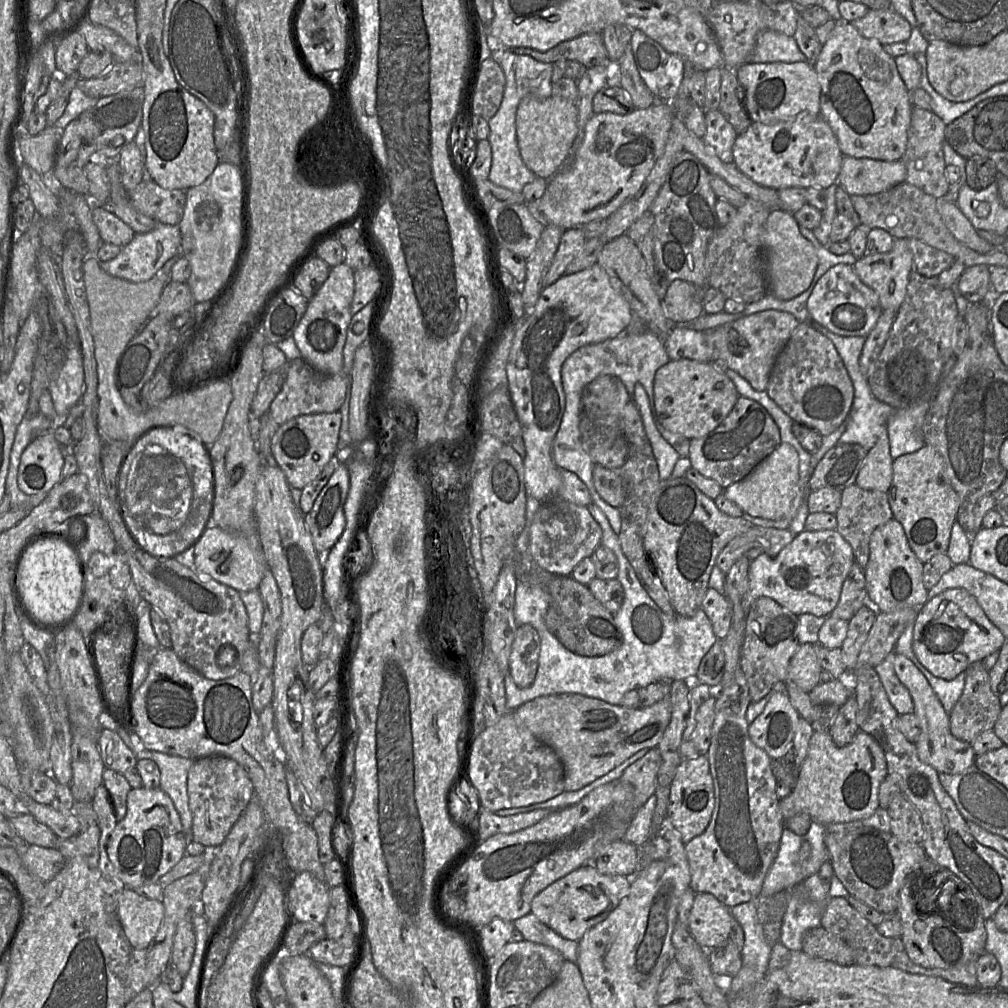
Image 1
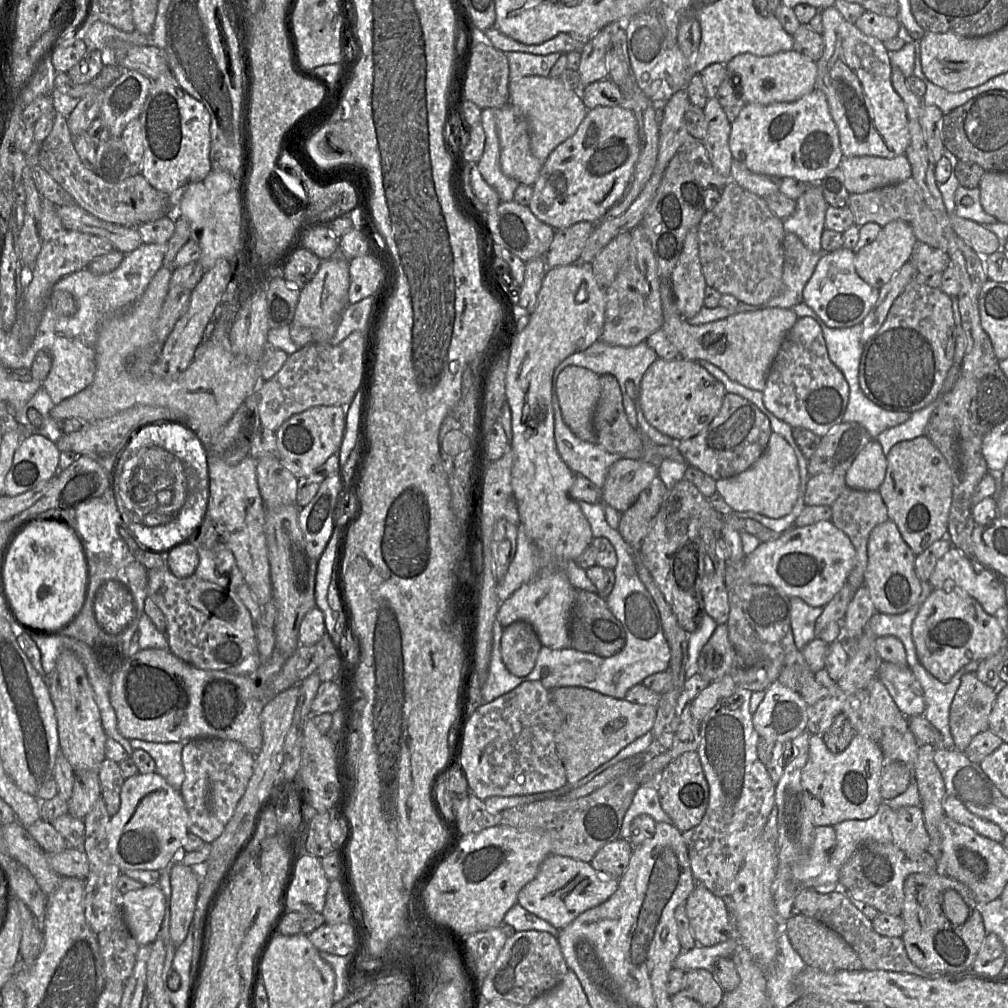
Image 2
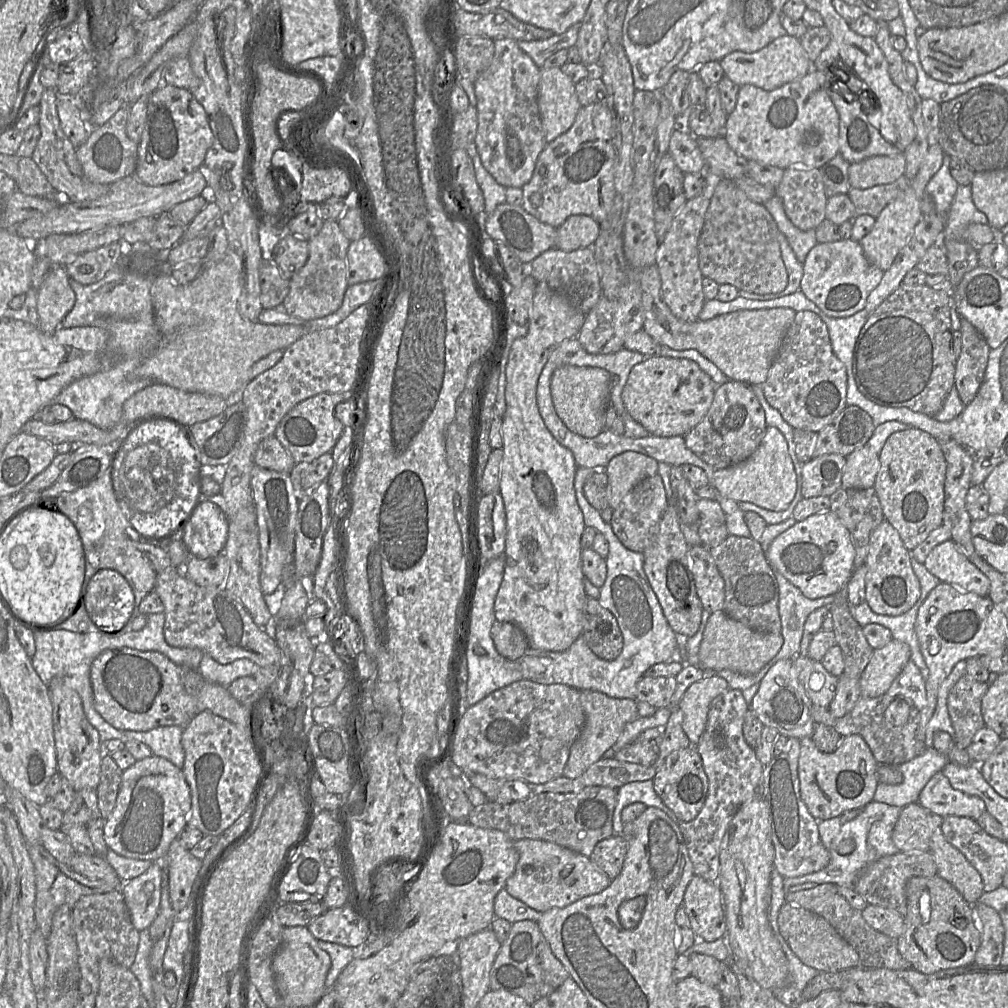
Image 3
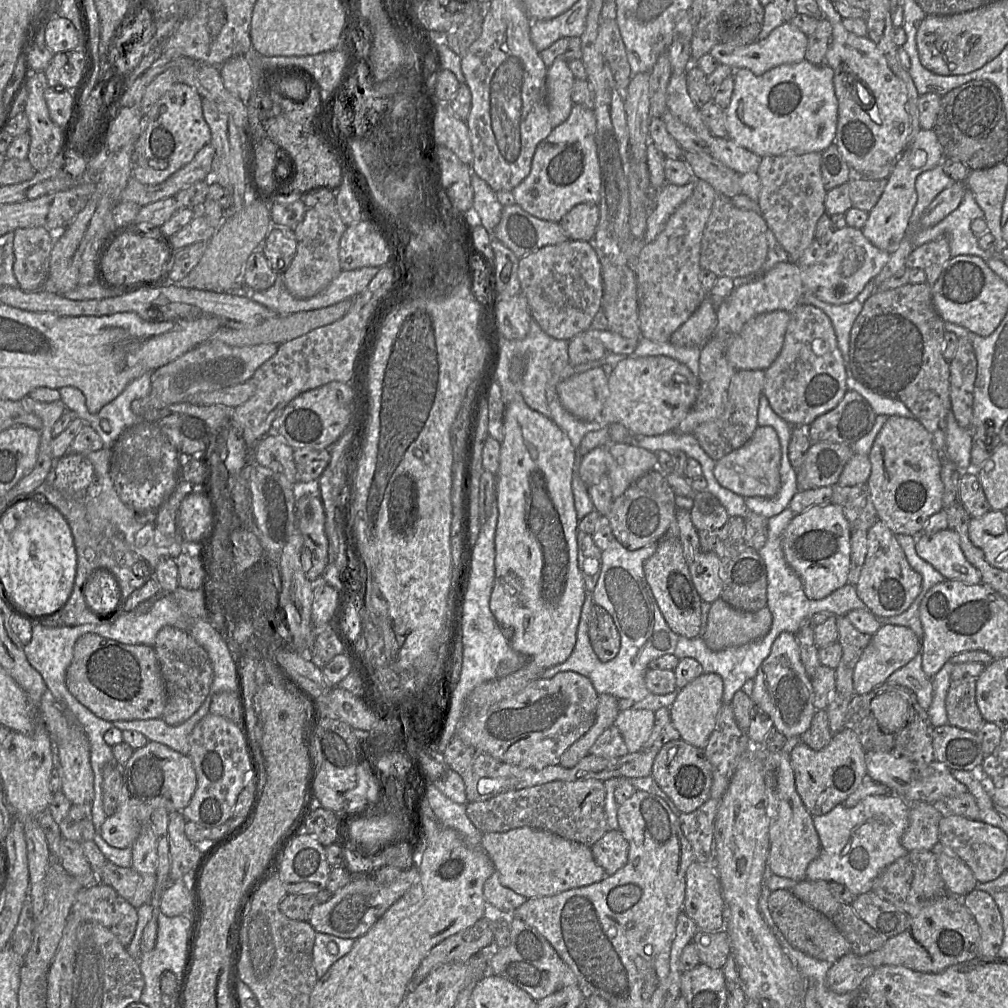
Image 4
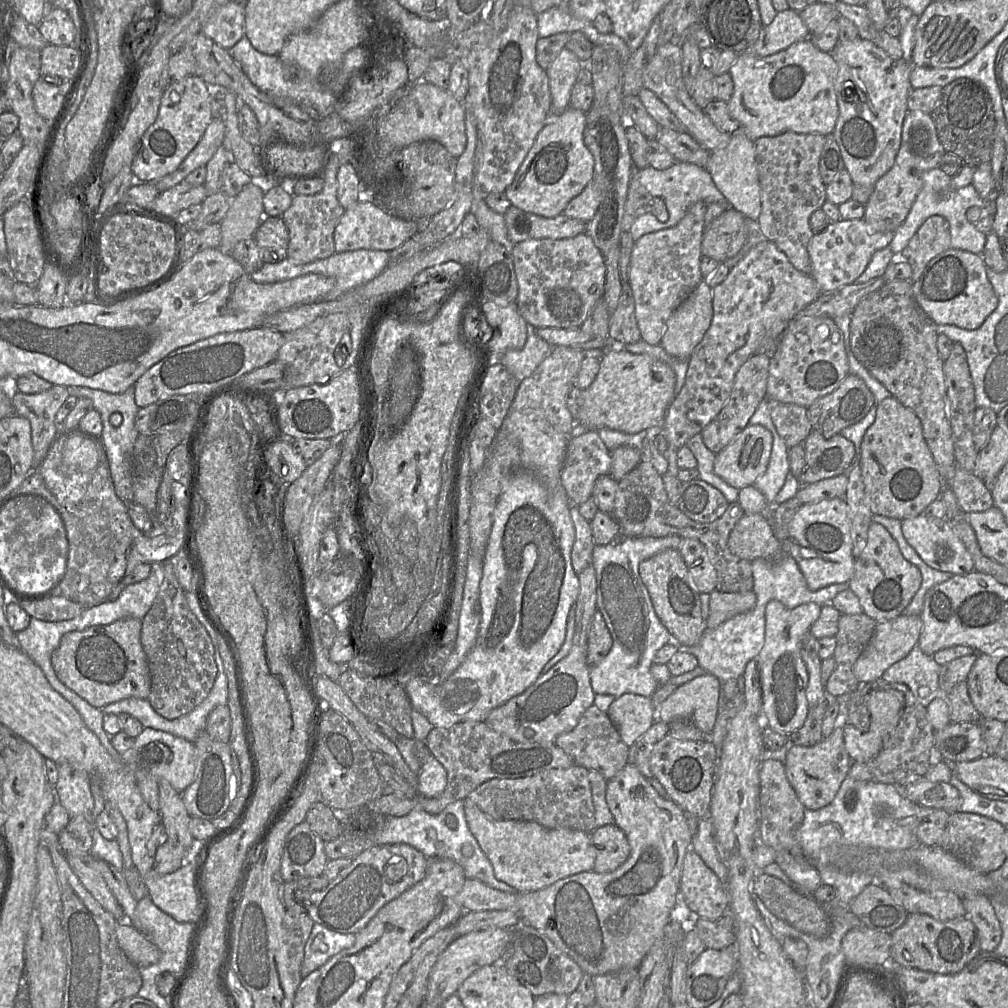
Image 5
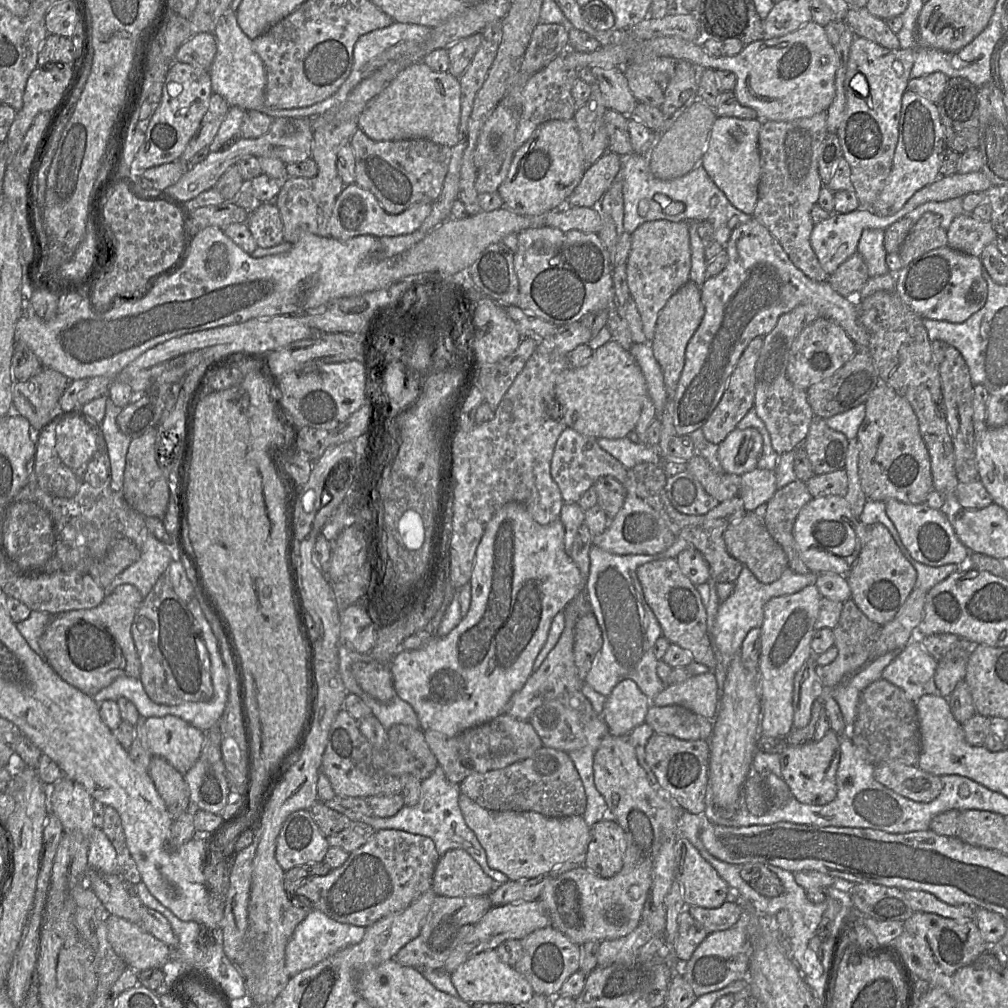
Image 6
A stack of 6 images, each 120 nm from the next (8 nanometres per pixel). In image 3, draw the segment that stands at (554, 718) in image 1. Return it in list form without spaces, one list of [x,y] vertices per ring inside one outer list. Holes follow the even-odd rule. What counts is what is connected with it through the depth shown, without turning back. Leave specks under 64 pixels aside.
[[[580,690],[580,702],[585,713],[585,724],[570,749],[563,771],[563,776],[567,778],[580,776],[602,758],[618,740],[626,724],[639,717],[637,701],[634,699],[618,699],[596,691]]]

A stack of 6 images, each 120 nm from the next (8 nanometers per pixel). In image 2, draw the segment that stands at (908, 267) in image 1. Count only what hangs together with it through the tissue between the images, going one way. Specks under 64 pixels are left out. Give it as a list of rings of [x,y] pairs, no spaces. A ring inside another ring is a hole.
[[[889,222],[881,228],[873,242],[856,251],[856,272],[866,283],[879,290],[911,259],[916,241],[907,222]]]

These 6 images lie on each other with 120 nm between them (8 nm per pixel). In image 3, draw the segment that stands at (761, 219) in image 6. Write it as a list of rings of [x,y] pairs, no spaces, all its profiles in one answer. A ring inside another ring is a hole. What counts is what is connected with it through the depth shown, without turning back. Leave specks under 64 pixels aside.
[[[818,168],[784,169],[775,195],[781,199],[788,219],[802,231],[817,228],[825,219],[828,197]]]

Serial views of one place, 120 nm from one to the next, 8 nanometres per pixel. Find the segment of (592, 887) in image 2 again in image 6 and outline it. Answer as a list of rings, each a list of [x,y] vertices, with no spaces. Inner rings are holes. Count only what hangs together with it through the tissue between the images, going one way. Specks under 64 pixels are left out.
[[[462,793],[459,794],[458,801],[465,823],[486,852],[488,866],[502,872],[509,880],[535,878],[564,862],[584,864],[590,840],[590,827],[582,816],[547,817],[533,811],[493,811],[481,807]]]

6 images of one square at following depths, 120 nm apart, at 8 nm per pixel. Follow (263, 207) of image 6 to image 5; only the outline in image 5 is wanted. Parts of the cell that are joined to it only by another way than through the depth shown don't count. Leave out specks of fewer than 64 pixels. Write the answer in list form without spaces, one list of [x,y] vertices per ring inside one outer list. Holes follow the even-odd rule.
[[[264,216],[254,239],[263,263],[277,263],[287,258],[289,232],[282,217]]]

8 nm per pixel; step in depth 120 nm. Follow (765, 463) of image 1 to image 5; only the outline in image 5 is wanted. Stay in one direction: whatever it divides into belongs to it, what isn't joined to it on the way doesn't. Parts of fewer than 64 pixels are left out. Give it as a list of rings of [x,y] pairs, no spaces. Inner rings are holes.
[[[748,425],[715,456],[714,472],[738,490],[753,485],[767,468],[773,438],[761,425]]]

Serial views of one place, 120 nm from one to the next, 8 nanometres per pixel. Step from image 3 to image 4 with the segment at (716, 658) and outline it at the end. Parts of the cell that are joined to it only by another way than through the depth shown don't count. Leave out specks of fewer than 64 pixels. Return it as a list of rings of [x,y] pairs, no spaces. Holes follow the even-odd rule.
[[[720,597],[711,603],[703,639],[709,649],[720,651],[761,639],[769,632],[771,623],[767,607],[755,612],[741,611]]]

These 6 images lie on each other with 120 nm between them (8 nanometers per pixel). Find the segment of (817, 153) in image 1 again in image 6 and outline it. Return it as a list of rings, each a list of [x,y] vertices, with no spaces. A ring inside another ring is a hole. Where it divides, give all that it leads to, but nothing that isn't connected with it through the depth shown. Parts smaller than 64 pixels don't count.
[[[810,21],[803,27],[785,36],[782,36],[779,38],[767,39],[767,40],[762,39],[762,40],[758,40],[753,43],[750,43],[744,46],[739,54],[732,57],[728,57],[728,56],[720,56],[718,58],[712,57],[704,51],[703,45],[696,45],[695,43],[691,43],[675,37],[657,37],[657,38],[643,41],[643,45],[657,56],[672,57],[677,61],[687,60],[693,63],[700,70],[712,69],[714,71],[726,70],[726,71],[732,72],[733,74],[735,74],[737,78],[736,86],[735,86],[735,89],[733,90],[736,99],[741,105],[753,109],[757,113],[757,116],[758,116],[757,119],[759,119],[760,121],[790,122],[790,121],[795,121],[802,118],[810,118],[818,113],[827,112],[828,108],[830,107],[830,105],[832,104],[835,98],[835,76],[838,69],[838,56],[835,51],[835,47],[831,45],[827,39],[825,28],[813,21]]]

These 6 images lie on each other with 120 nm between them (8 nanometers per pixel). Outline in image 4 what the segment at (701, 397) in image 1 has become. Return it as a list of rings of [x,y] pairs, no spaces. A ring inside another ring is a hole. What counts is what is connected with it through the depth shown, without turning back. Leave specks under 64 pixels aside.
[[[628,356],[608,374],[609,395],[605,400],[600,419],[604,424],[619,423],[635,435],[655,436],[673,432],[695,403],[699,381],[683,363],[668,356]]]

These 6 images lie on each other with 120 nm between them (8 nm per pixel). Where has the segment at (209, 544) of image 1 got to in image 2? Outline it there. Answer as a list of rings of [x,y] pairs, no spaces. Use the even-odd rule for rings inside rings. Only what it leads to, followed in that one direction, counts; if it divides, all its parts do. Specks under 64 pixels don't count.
[[[219,542],[213,547],[198,546],[199,563],[194,575],[200,579],[235,591],[245,583],[233,552]]]

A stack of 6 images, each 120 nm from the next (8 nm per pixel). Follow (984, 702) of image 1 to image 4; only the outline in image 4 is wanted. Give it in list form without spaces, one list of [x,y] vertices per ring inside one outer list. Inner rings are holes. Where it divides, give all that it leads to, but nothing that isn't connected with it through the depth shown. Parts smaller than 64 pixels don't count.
[[[976,680],[953,682],[947,692],[945,707],[948,724],[978,732],[985,723],[976,704]]]

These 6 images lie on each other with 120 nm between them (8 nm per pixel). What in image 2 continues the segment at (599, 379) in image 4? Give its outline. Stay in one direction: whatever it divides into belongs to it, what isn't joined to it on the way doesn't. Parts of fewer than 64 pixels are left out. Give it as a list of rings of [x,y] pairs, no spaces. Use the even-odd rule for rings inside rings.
[[[567,366],[556,381],[563,420],[578,438],[586,442],[596,442],[593,416],[600,392],[600,376],[583,367]]]

